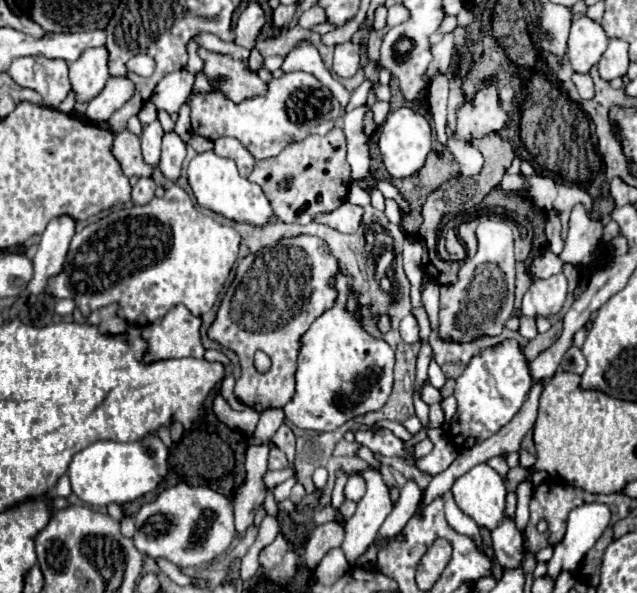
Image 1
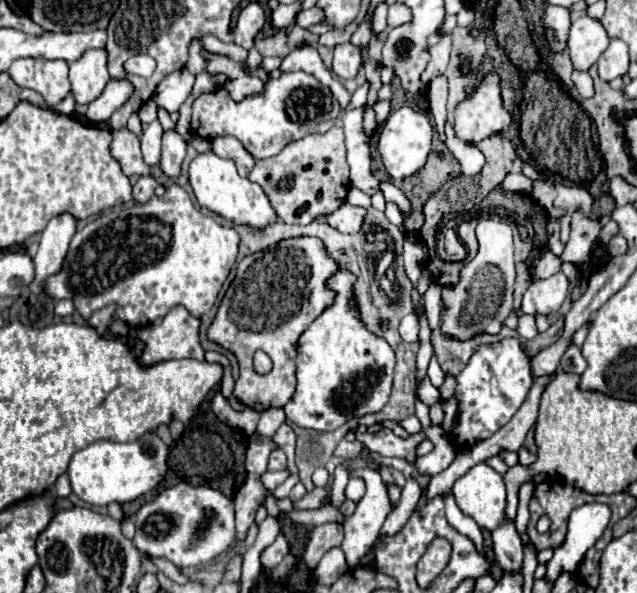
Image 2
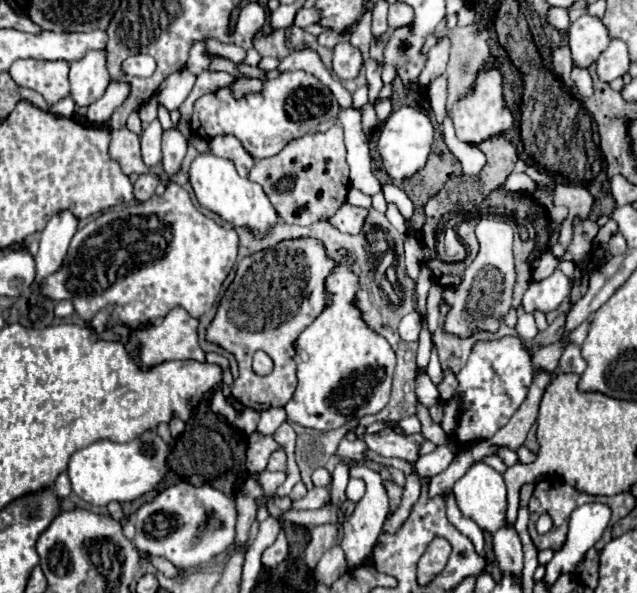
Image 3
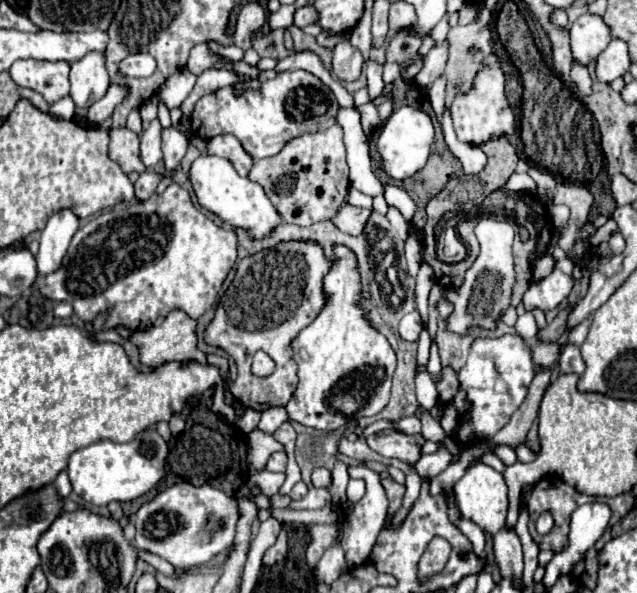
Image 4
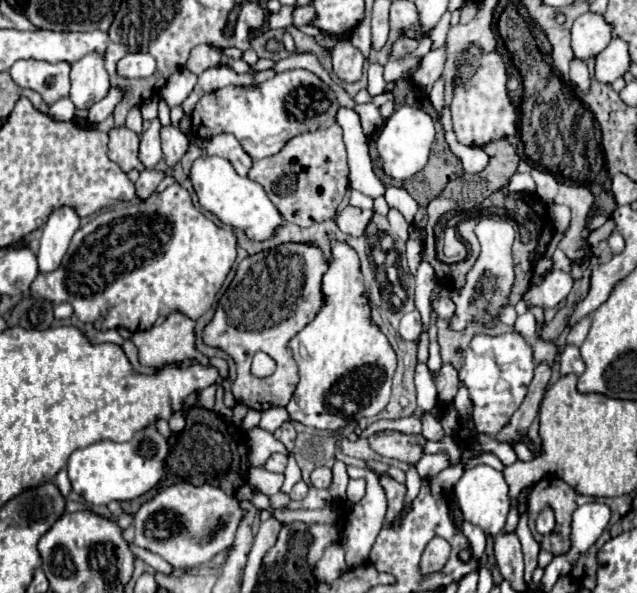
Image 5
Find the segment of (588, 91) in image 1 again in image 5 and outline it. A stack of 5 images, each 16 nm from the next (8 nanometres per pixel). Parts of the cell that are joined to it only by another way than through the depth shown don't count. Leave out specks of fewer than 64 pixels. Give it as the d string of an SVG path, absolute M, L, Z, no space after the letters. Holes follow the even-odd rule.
M572 60L572 64L570 64L570 80L578 86L580 92L588 94L590 76L588 76L588 68L580 60Z

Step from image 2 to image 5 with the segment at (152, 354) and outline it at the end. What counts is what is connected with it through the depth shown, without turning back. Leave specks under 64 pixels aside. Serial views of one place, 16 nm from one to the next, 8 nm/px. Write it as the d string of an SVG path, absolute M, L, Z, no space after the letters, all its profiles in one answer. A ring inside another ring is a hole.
M172 312L160 326L140 330L132 334L132 342L138 346L142 366L164 366L180 360L198 360L211 366L208 358L196 350L196 322L182 312Z

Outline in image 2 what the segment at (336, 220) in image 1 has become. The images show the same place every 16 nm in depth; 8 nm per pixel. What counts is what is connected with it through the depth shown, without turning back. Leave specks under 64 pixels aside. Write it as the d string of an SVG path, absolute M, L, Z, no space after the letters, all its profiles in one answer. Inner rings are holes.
M344 202L336 212L326 214L326 216L318 216L318 222L330 224L332 228L340 230L340 232L348 232L348 234L356 234L360 228L360 220L364 218L364 208L360 206L352 206L348 202Z

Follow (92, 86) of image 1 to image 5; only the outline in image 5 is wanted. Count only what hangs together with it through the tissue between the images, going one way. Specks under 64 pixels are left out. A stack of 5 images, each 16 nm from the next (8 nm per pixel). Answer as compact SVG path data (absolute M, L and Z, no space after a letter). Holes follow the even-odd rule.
M90 52L88 56L72 64L70 82L70 98L76 108L90 108L94 102L102 100L110 88L108 72L104 68L104 56L98 52Z

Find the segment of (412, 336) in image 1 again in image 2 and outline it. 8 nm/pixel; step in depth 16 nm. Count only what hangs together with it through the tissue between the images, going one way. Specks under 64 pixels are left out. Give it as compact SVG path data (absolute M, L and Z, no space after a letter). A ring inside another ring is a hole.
M408 314L402 318L400 336L404 342L418 342L418 330L420 330L420 326L418 326L416 314Z

